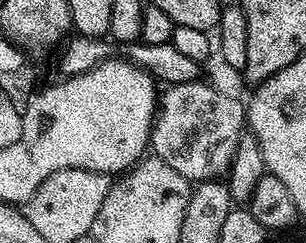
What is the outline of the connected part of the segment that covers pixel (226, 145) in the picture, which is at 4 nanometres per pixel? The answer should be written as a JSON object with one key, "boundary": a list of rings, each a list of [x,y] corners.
{"boundary":[[[204,83],[173,84],[165,87],[158,100],[158,111],[150,137],[150,148],[154,155],[174,170],[178,170],[178,174],[182,174],[189,182],[203,182],[223,177],[232,164],[234,154],[238,150],[238,142],[246,128],[245,105]]]}

